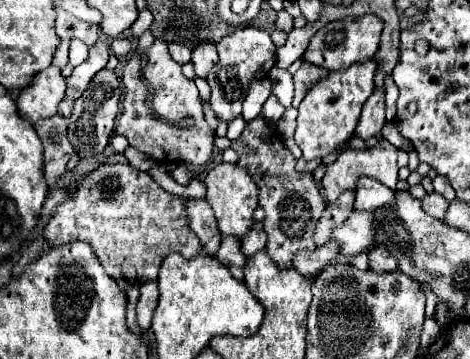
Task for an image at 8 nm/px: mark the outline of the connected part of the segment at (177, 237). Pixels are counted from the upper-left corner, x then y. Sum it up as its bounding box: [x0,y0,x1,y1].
[44,164,202,282]

